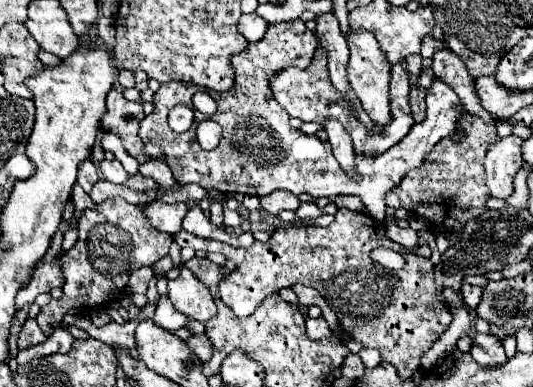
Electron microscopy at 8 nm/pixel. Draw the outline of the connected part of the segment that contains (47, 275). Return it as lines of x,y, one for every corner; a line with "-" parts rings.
56,256
54,262
38,262
28,286
22,288
20,294
16,294
16,306
22,308
26,304
32,304
38,294
62,286
64,286
64,276
60,272
60,256

